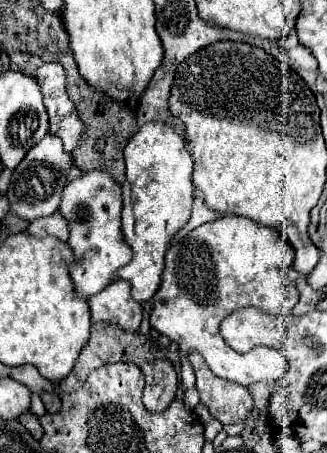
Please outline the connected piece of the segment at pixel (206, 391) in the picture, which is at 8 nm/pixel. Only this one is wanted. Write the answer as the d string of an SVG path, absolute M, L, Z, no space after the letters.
M190 352L188 360L196 374L200 404L204 404L210 410L210 414L216 420L220 420L220 424L234 424L236 420L242 420L250 414L252 398L248 394L248 388L212 374L198 352Z

